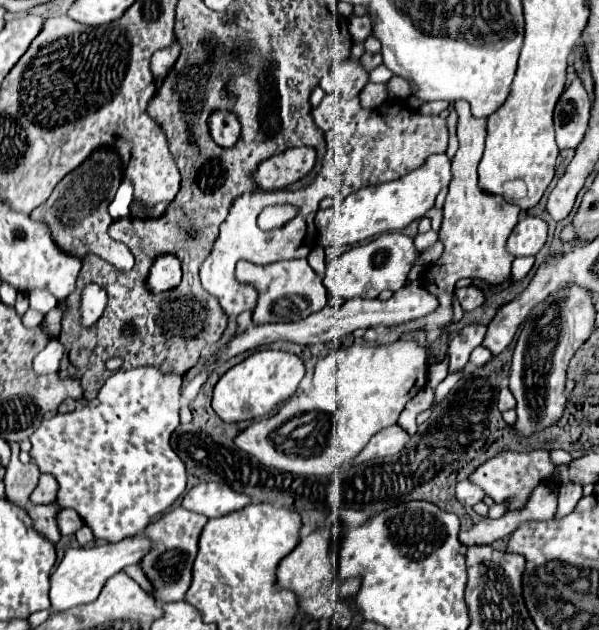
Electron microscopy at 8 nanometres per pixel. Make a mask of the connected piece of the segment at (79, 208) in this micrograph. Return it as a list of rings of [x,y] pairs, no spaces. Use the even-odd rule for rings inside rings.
[[[95,149],[89,159],[85,159],[77,169],[73,169],[69,175],[65,175],[57,187],[53,189],[51,197],[39,205],[31,215],[37,219],[43,219],[53,233],[55,243],[69,251],[71,255],[85,257],[87,253],[95,253],[115,265],[119,271],[129,271],[133,267],[133,255],[127,249],[127,245],[113,241],[107,235],[109,225],[113,223],[109,215],[109,203],[113,201],[117,187],[121,183],[123,169],[121,169],[121,159],[113,149]]]

